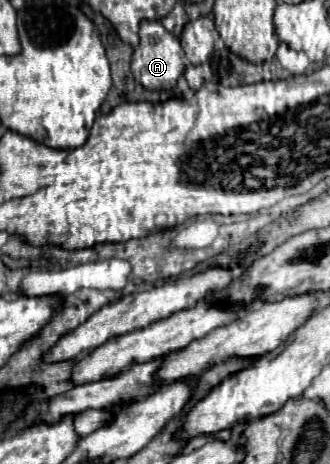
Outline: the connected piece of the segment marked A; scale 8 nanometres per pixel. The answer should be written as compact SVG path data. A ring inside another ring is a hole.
M144 20L144 22L140 22L140 44L134 48L132 74L136 76L138 82L144 84L144 88L158 90L158 88L174 86L178 76L184 72L184 64L182 64L180 56L182 56L182 48L180 48L178 40L174 36L170 36L168 30L164 30L164 26L158 20ZM152 38L156 40L154 46L148 44Z

